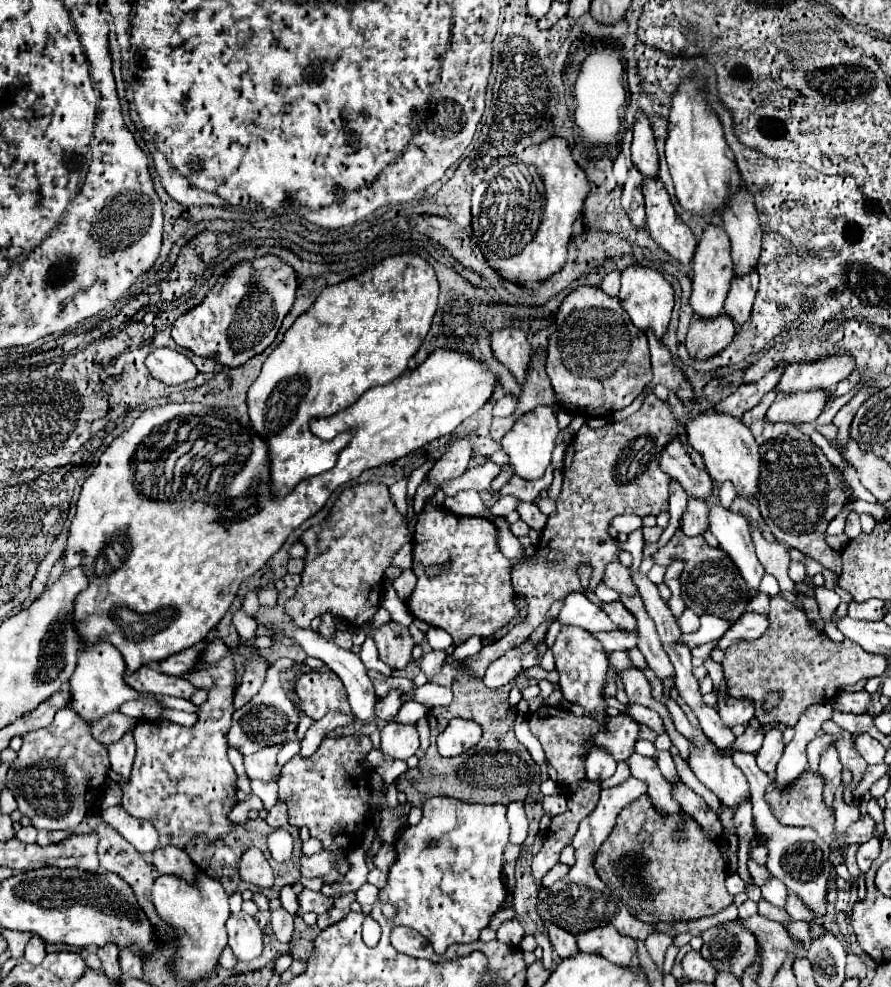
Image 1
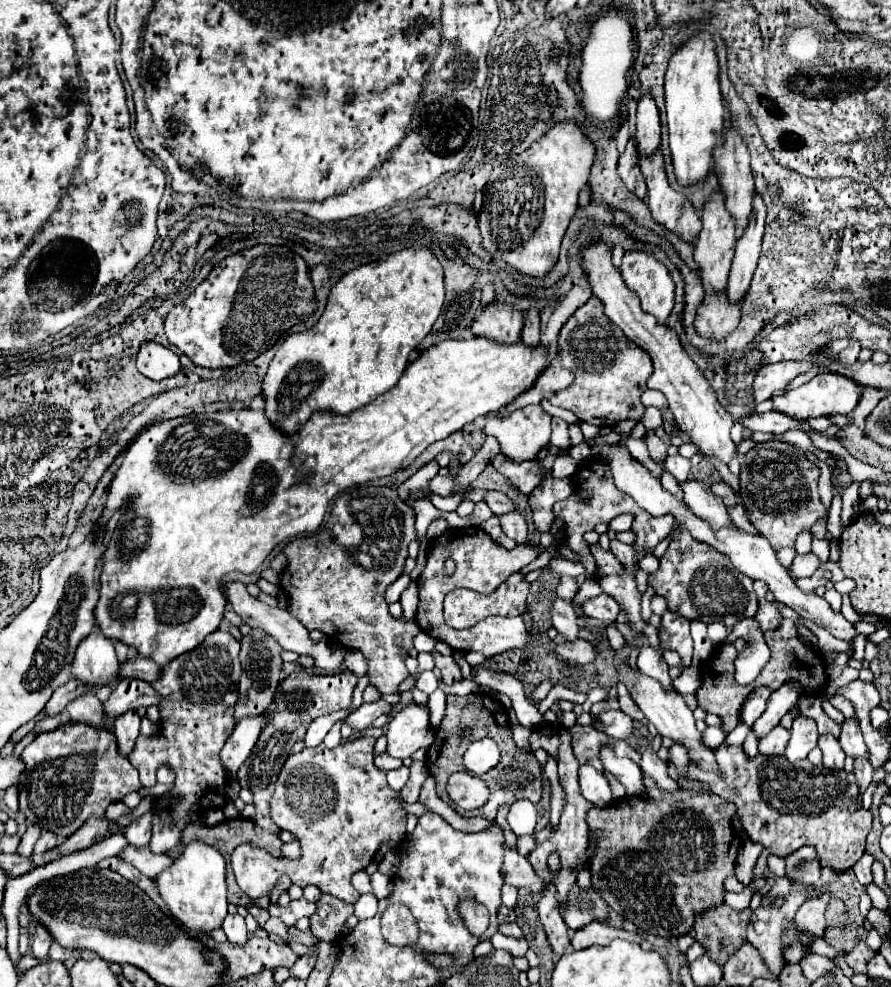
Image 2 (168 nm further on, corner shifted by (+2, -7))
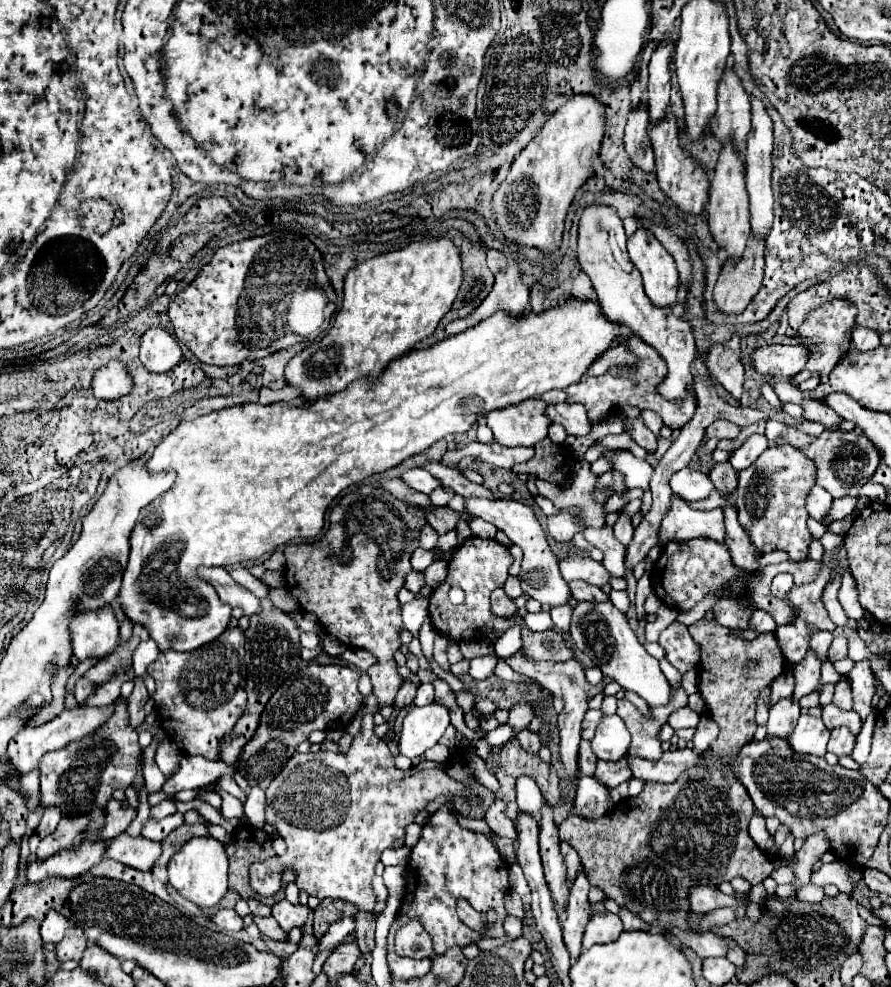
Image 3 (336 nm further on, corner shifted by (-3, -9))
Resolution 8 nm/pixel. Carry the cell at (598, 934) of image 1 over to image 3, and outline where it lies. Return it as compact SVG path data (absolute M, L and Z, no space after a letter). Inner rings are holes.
M611 912L595 914L595 916L591 916L591 920L585 928L583 950L589 950L595 944L615 942L621 932L623 932L623 924L621 924L617 914L611 914Z

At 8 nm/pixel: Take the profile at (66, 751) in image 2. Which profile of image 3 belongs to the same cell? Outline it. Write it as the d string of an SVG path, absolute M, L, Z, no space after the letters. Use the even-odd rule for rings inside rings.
M119 696L115 702L115 712L111 720L99 726L99 730L83 736L59 748L55 752L47 752L41 760L41 804L43 806L59 806L65 816L99 812L111 798L113 790L127 786L135 786L135 790L143 784L143 772L137 764L141 754L141 746L137 742L137 730L127 724L127 700Z

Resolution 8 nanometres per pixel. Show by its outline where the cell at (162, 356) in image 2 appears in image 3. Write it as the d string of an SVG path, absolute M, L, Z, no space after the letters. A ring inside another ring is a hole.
M149 328L141 336L139 358L149 372L167 372L181 360L179 342L165 328Z

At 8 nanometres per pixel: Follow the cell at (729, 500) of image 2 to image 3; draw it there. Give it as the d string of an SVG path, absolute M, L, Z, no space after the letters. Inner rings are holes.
M729 462L723 464L715 464L715 468L709 474L711 482L715 484L715 488L725 494L725 492L733 492L737 488L737 472L733 470L733 466Z

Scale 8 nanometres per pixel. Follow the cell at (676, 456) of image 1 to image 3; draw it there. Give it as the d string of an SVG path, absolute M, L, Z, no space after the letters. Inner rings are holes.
M635 418L635 422L633 422L631 428L629 428L629 436L631 436L641 448L645 448L647 452L655 452L655 448L657 448L657 438L655 438L655 434L645 426L643 418Z

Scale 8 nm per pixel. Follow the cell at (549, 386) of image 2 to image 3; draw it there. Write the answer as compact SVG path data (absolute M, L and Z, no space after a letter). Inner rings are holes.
M617 344L613 348L609 348L597 362L593 362L593 366L589 368L589 376L599 376L599 374L605 374L609 368L613 366L631 366L635 368L637 366L637 356L623 344Z

